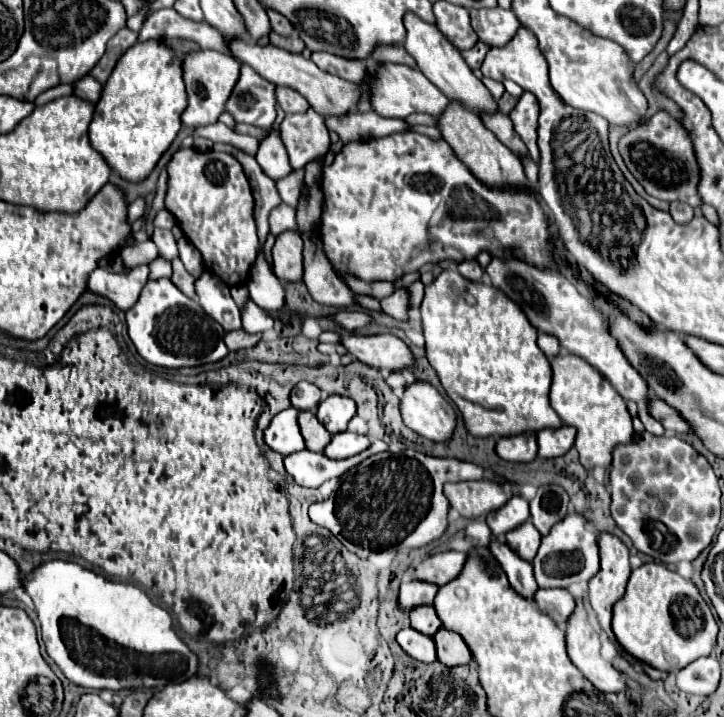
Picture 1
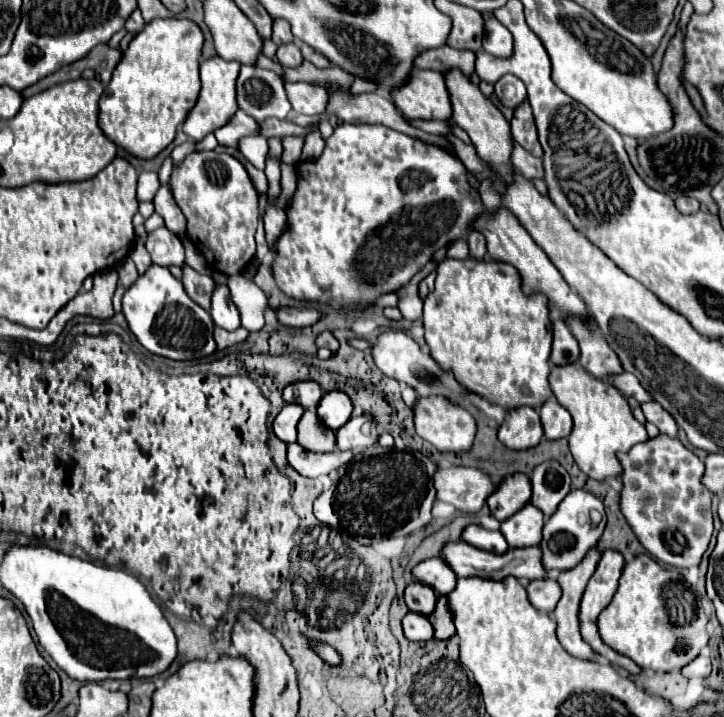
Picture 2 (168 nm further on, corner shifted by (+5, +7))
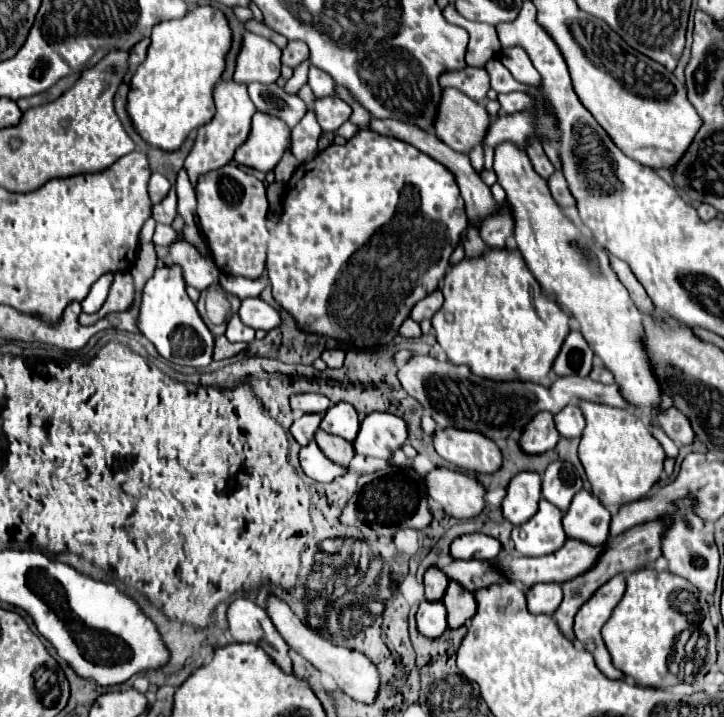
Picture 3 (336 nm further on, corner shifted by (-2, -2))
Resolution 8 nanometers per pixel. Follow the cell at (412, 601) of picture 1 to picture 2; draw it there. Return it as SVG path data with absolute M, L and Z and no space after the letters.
M433 557L411 569L411 581L431 587L437 595L447 595L449 591L453 591L457 577L453 577L453 571L445 567L443 559Z

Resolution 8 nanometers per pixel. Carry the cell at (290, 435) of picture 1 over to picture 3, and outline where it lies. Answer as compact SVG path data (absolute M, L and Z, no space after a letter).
M308 414L308 416L302 416L302 418L294 420L290 432L292 432L292 436L298 440L300 446L306 446L310 440L314 440L314 434L316 434L316 430L320 428L322 416L324 416L324 414Z

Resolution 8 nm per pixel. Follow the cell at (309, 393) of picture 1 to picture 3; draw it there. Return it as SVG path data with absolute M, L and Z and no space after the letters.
M300 394L300 396L292 396L290 404L292 404L294 418L300 418L304 414L314 414L314 412L324 414L330 406L330 400L320 394Z

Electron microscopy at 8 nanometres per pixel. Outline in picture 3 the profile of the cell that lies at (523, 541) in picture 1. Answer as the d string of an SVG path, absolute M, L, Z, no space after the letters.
M540 500L540 508L536 516L532 516L526 524L514 526L512 540L520 554L524 552L546 552L552 554L564 546L568 540L562 528L564 512L550 504L548 500Z

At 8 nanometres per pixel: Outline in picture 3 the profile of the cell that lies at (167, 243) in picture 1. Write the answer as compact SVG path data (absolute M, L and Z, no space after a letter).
M178 240L172 246L158 248L158 256L166 264L180 264L184 270L184 278L188 286L194 286L198 290L206 290L208 286L218 282L220 272L216 270L216 264L202 256L188 240Z

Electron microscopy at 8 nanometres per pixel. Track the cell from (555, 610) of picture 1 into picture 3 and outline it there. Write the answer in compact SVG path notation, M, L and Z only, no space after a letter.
M534 584L526 590L528 610L532 614L554 614L562 600L560 584Z

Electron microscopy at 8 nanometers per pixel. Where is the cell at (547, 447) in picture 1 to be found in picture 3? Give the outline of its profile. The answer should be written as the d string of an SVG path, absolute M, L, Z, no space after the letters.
M572 404L564 410L560 410L554 416L554 422L556 422L556 430L564 438L580 438L584 428L586 428L586 420L584 420L582 410L578 406L572 406Z

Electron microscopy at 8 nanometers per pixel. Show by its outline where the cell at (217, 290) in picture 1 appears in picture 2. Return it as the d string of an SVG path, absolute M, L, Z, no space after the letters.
M215 285L213 295L211 295L211 317L217 327L223 327L227 331L237 329L239 323L239 311L235 309L227 285Z

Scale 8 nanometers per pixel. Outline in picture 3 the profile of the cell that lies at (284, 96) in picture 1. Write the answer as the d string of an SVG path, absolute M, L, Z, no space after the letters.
M336 96L318 98L314 102L314 110L322 130L326 132L336 132L352 114L352 108L342 98L336 98Z

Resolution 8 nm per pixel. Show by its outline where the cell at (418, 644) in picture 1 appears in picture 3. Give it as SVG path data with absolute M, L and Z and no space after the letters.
M424 600L418 608L418 614L416 614L416 622L418 622L418 630L428 636L428 638L436 638L440 636L446 628L448 628L448 622L446 622L446 606L442 600L438 602L428 602Z

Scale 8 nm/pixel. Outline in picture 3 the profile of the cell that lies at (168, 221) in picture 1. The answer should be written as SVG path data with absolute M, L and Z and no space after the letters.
M156 224L156 232L154 232L154 244L158 246L170 246L172 242L176 242L178 234L172 226L166 224Z

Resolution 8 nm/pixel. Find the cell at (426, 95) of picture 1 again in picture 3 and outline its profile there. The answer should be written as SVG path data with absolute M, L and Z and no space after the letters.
M444 88L444 100L436 116L436 136L444 140L452 150L468 154L474 146L482 146L490 126L490 116L484 106L472 98L456 92L456 88Z

